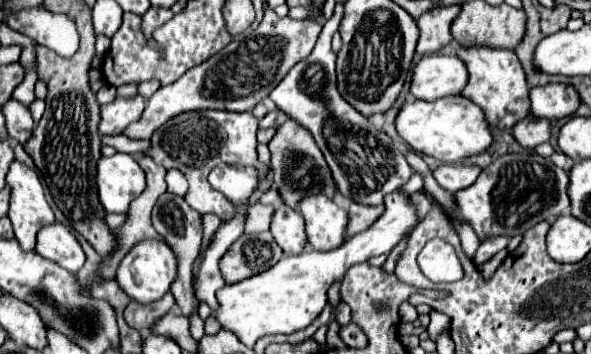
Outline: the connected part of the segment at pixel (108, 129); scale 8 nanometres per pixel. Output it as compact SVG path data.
M137 94L133 98L121 98L117 96L113 102L101 106L101 122L99 132L101 134L121 134L125 126L139 120L145 110L147 100Z

